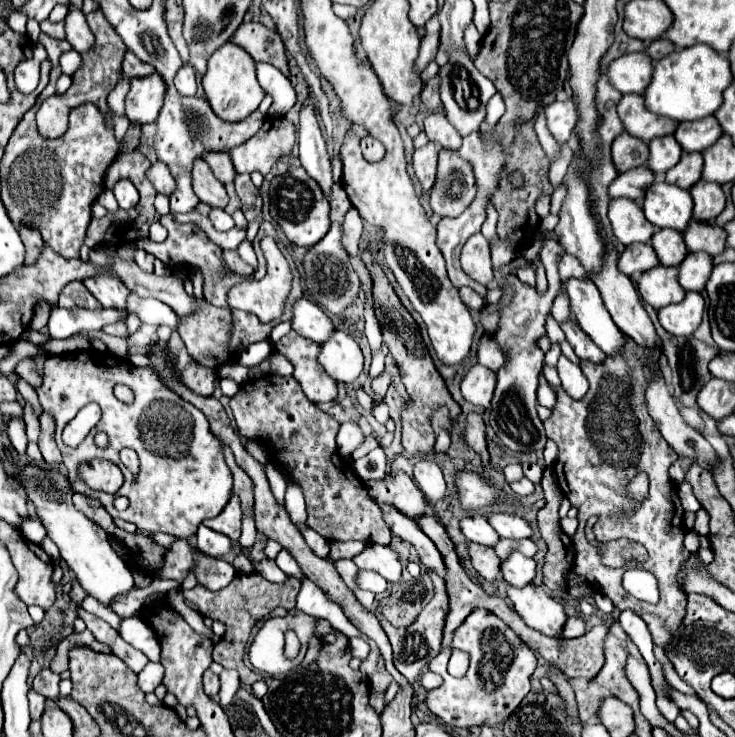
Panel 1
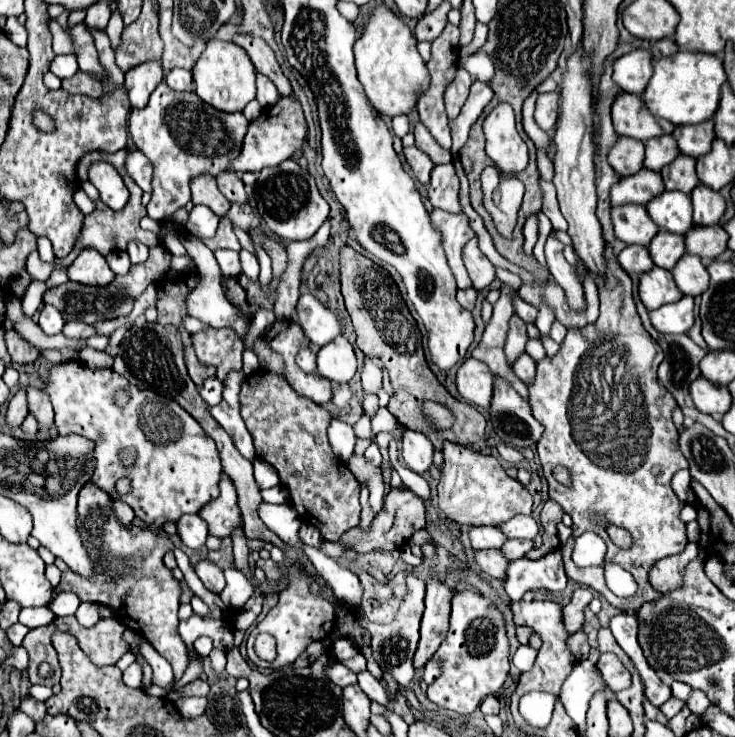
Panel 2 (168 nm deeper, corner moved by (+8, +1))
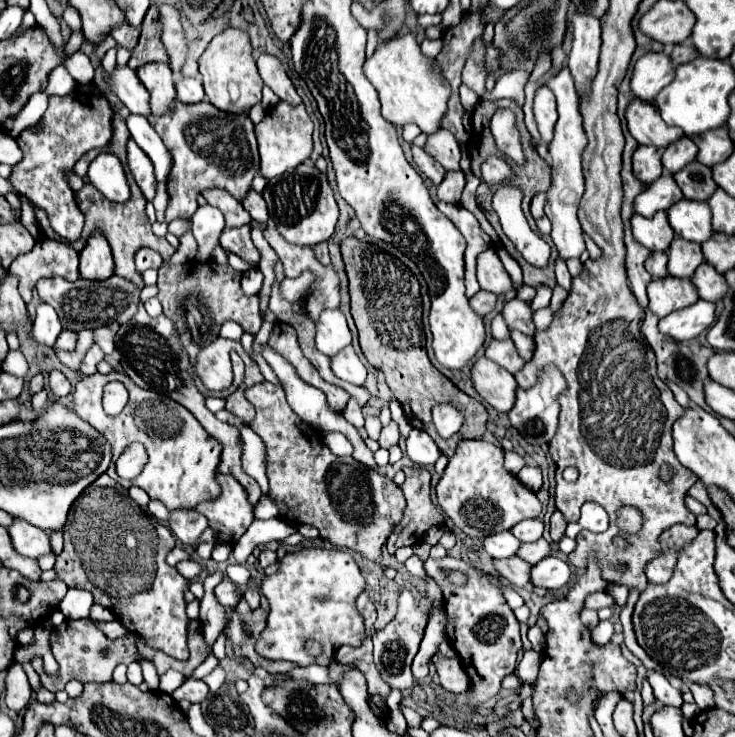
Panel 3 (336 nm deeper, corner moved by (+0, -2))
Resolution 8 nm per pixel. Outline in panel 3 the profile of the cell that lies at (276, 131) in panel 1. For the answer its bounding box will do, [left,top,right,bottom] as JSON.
[255,102,313,178]

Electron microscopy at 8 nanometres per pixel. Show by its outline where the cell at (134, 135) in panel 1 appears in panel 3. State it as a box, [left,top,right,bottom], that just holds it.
[9,92,113,242]

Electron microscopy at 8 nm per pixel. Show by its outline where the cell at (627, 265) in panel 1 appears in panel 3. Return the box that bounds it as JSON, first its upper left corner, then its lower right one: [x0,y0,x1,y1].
[647,252,667,278]

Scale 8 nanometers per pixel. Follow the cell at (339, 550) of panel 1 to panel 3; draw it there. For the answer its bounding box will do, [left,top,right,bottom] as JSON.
[387,466,443,554]

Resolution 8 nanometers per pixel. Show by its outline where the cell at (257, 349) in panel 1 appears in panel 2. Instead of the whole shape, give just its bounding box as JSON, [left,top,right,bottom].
[199,377,223,405]

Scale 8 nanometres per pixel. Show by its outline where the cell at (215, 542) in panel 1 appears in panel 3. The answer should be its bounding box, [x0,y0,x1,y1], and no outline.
[169,508,207,546]

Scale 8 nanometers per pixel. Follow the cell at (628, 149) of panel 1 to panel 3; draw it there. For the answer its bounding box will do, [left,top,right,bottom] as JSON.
[633,146,663,184]

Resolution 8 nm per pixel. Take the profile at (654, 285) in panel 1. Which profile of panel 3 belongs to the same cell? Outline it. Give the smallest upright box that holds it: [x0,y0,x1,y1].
[647,278,699,318]

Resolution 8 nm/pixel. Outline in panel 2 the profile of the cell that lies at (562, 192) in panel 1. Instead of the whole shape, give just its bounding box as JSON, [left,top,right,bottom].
[537,149,553,181]

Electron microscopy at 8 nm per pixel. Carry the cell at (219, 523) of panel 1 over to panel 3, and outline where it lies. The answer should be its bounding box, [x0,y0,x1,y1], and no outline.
[195,474,255,544]

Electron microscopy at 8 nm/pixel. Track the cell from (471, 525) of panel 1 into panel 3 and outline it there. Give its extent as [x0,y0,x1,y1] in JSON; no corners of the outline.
[483,532,521,558]

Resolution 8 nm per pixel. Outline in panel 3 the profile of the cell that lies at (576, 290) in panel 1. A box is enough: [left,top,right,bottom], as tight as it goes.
[545,66,587,258]

